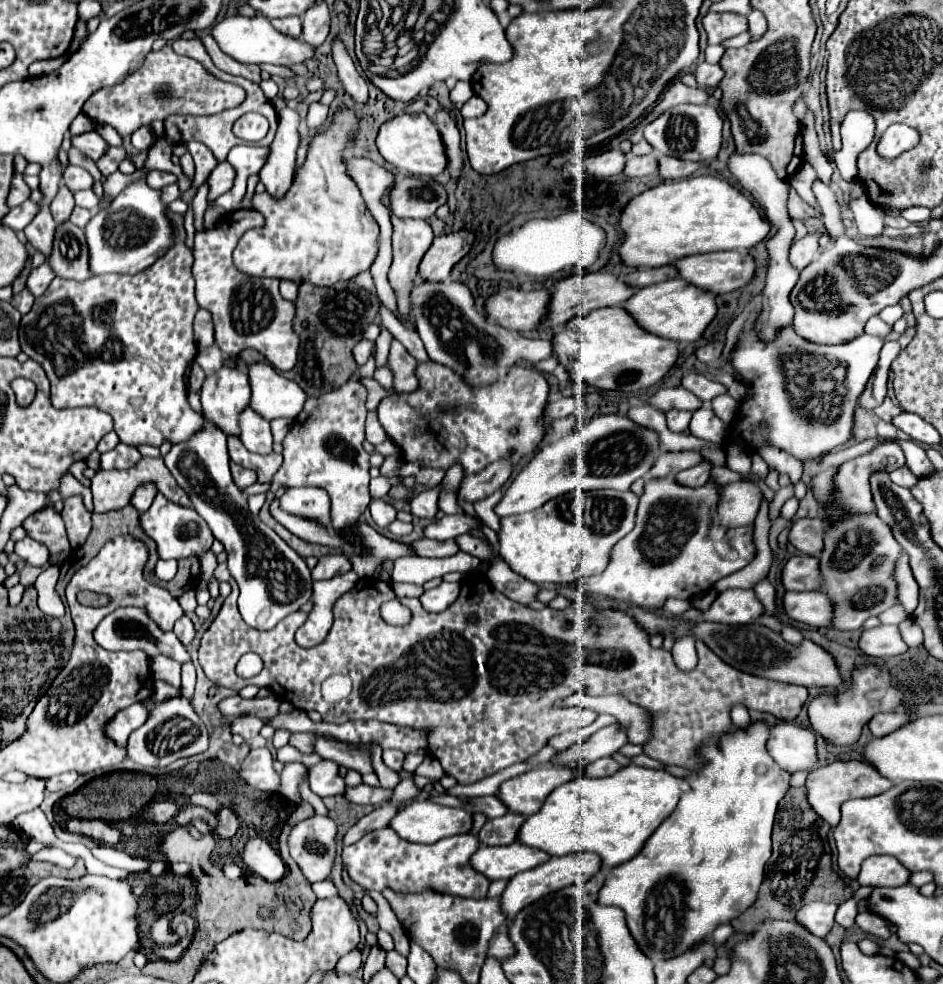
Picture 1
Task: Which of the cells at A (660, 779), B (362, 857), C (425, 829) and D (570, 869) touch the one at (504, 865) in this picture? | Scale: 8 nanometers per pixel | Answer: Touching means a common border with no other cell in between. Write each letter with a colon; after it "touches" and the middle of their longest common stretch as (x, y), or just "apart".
A: touches (533, 847)
B: touches (474, 869)
C: apart
D: touches (530, 868)

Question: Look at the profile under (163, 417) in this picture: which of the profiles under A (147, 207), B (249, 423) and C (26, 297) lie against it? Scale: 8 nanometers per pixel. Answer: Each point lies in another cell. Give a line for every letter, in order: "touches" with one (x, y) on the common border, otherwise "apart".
A: touches (128, 274)
B: apart
C: touches (30, 308)

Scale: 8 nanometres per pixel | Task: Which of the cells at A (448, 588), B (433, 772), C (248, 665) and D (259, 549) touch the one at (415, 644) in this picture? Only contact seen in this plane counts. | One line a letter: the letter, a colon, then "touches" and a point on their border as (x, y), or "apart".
A: touches (445, 609)
B: touches (438, 761)
C: touches (257, 673)
D: touches (238, 605)

